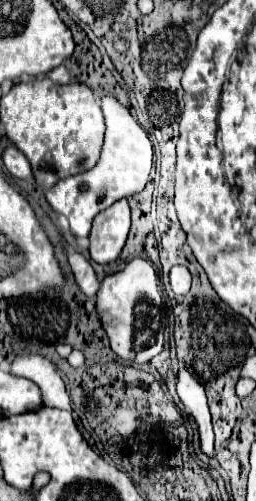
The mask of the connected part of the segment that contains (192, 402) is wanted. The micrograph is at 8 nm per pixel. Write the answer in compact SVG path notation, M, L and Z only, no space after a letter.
M179 366L177 372L177 394L179 400L185 406L185 412L197 422L199 426L199 438L201 438L201 450L207 456L213 456L213 426L211 426L211 414L205 398L203 386L187 372L185 366Z

